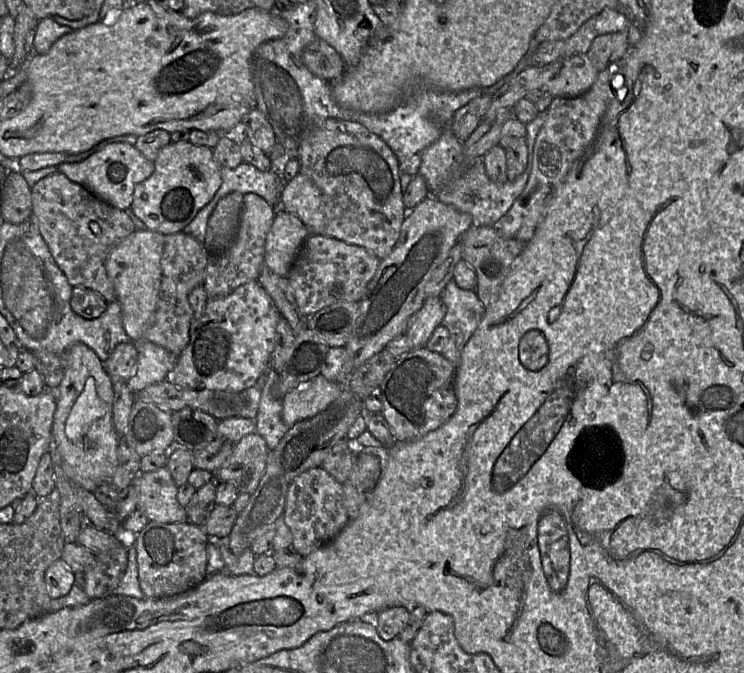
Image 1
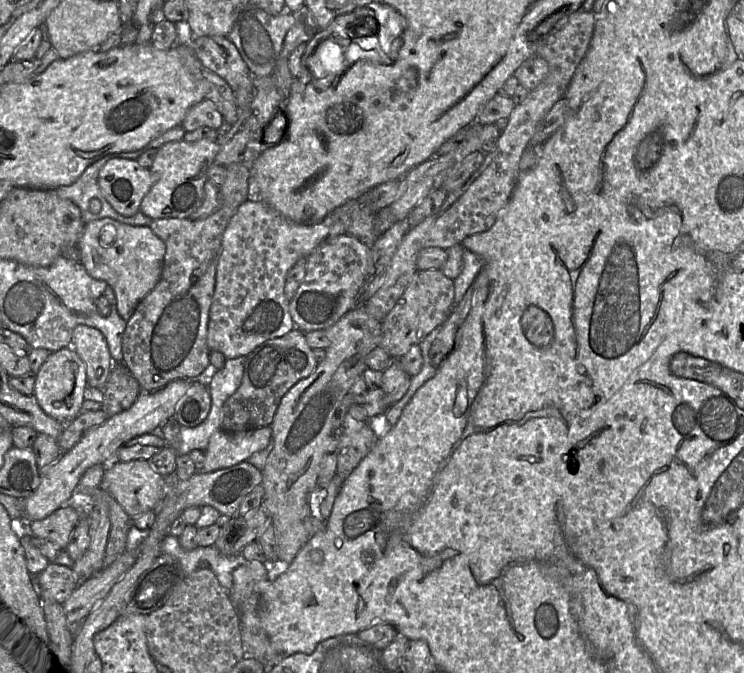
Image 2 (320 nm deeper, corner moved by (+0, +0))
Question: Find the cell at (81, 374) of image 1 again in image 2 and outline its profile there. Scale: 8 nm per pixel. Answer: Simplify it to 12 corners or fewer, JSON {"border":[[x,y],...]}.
{"border":[[77,325],[71,346],[87,385],[103,390],[113,366],[104,335]]}

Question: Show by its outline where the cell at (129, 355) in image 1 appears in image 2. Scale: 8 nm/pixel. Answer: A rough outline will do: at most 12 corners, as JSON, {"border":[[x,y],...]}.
{"border":[[114,363],[103,387],[108,418],[127,410],[141,393],[123,363]]}

